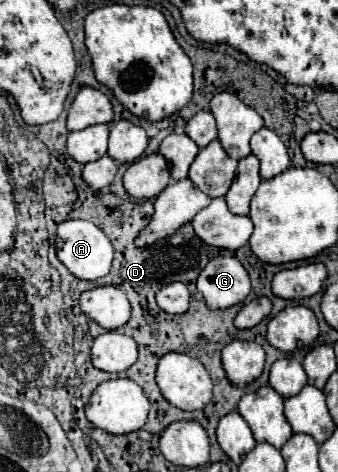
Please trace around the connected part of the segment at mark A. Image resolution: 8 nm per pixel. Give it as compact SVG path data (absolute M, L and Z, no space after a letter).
M70 219L58 225L56 253L58 253L58 259L70 269L72 275L76 275L78 279L90 279L90 281L108 275L114 259L114 247L108 235L92 221L80 221L80 219Z

